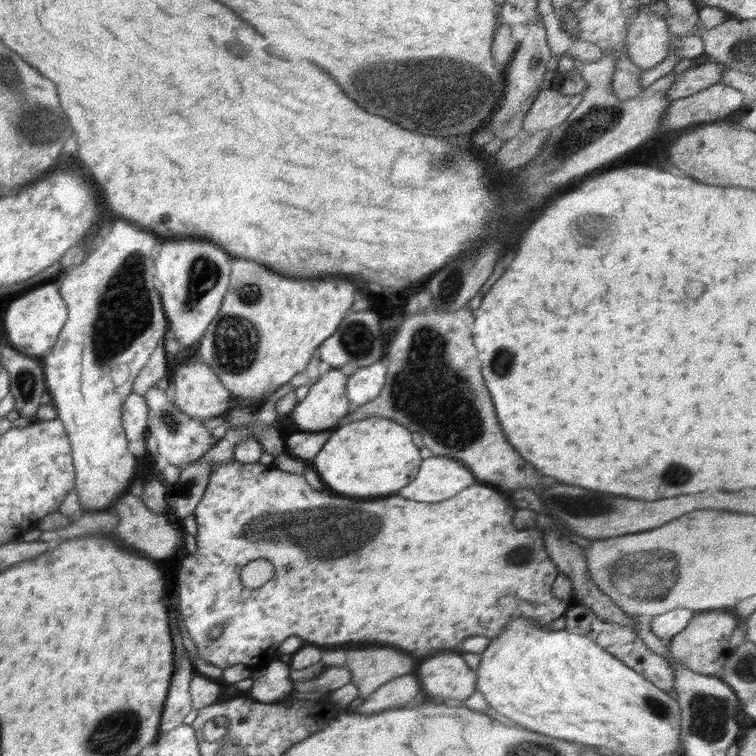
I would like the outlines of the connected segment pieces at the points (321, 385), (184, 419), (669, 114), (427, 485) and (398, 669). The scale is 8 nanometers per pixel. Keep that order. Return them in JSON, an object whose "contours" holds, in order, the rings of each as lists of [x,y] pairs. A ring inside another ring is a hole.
{"contours":[[[[333,368],[311,384],[306,398],[291,412],[302,431],[333,431],[349,412],[346,386],[350,371]]],[[[158,387],[149,388],[142,396],[146,399],[148,406],[148,430],[158,442],[158,452],[167,462],[181,467],[204,456],[212,447],[217,444],[220,437],[212,435],[203,421],[188,416],[178,409],[175,404],[168,401],[166,393]]],[[[718,82],[686,98],[672,101],[663,114],[661,126],[668,134],[673,134],[690,124],[724,119],[745,103],[741,90]]],[[[429,457],[421,461],[417,475],[396,494],[432,503],[452,498],[477,482],[471,470],[450,457]]],[[[362,646],[362,648],[330,648],[322,649],[321,661],[328,667],[343,666],[351,670],[351,682],[358,687],[359,696],[350,703],[350,710],[361,706],[369,694],[378,690],[389,680],[404,676],[414,668],[414,660],[390,646]]]]}

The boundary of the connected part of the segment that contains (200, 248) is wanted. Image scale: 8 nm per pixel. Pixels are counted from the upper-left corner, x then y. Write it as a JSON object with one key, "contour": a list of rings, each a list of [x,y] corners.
{"contour":[[[176,237],[160,241],[154,269],[155,278],[163,285],[161,302],[169,330],[181,345],[198,344],[224,302],[230,282],[230,256],[212,241]]]}

